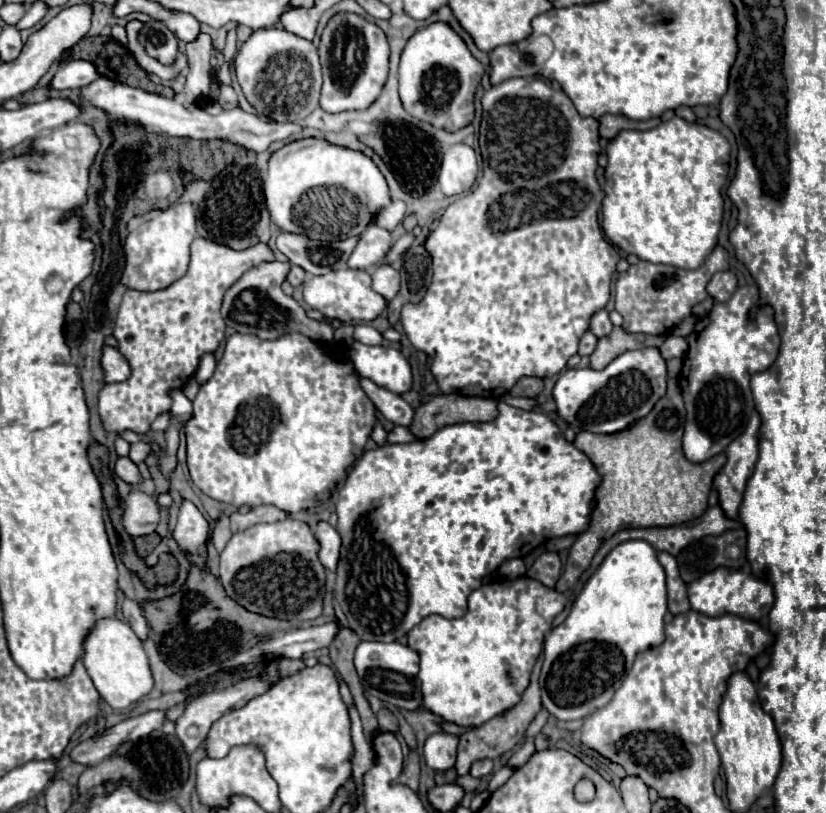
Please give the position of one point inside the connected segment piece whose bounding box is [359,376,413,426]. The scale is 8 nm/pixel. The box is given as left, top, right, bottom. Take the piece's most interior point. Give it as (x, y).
(393, 407)

